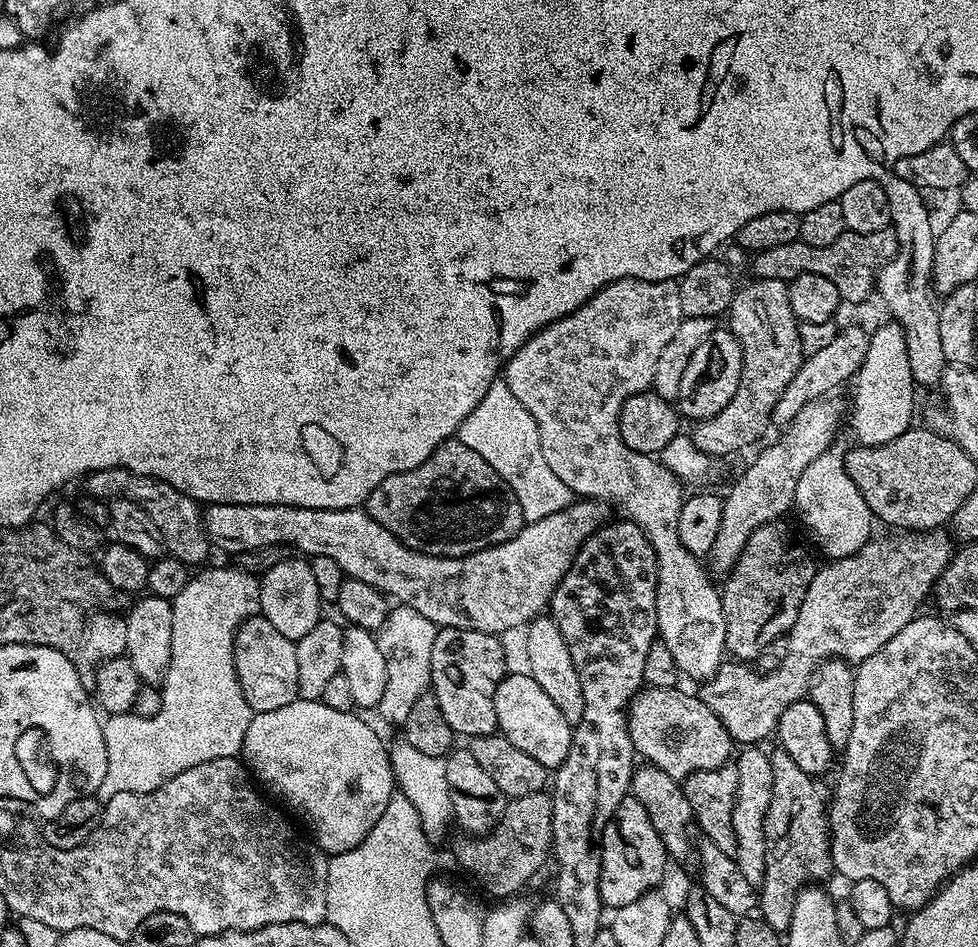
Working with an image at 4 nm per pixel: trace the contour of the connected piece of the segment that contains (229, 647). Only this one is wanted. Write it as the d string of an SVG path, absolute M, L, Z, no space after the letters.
M207 568L200 570L205 570L205 572L200 572L197 576L195 573L189 578L182 590L182 594L178 594L171 601L173 608L173 658L162 685L162 710L158 710L158 714L154 714L154 718L142 718L135 714L125 714L122 716L108 716L103 721L104 732L102 738L106 742L106 774L99 777L98 780L98 784L100 784L98 796L101 801L107 802L110 798L114 798L114 794L122 794L123 792L153 792L155 788L162 786L170 778L182 774L182 770L190 770L190 766L198 766L202 762L210 762L214 758L239 757L241 755L244 739L246 738L246 726L250 726L254 713L246 702L244 691L241 690L238 683L236 663L232 655L236 649L236 629L249 616L257 615L260 612L260 580L251 571L244 568L244 572L240 568Z

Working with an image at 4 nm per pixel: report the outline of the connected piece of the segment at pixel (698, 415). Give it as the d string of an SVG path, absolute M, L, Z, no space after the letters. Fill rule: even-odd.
M718 326L690 354L690 362L682 374L682 386L678 386L678 398L675 403L681 417L692 419L692 422L714 418L732 401L740 385L740 375L744 365L744 348L736 335L727 327Z

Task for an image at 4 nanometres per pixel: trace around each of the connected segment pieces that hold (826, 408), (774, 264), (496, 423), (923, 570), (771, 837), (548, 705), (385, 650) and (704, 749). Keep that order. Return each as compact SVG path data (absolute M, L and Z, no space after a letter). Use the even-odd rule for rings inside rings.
M821 398L819 400L811 400L806 402L806 406L802 406L802 410L798 410L796 415L796 423L791 425L789 436L781 438L777 444L772 444L737 480L736 485L729 490L728 496L723 497L724 509L722 510L722 526L718 526L718 538L714 538L714 546L710 553L710 561L712 560L712 568L716 572L724 572L723 574L731 573L732 568L740 560L740 555L746 550L746 544L750 542L750 538L756 530L763 524L770 524L781 519L780 516L784 511L793 507L793 500L795 498L795 486L799 480L799 476L806 466L818 452L815 444L827 445L828 435L831 434L832 429L835 428L836 423L840 420L840 406L836 402L832 402L830 398Z
M892 228L878 230L874 234L858 234L844 231L830 246L810 246L800 239L786 242L786 246L774 246L774 250L755 253L752 268L761 280L790 282L798 274L822 274L838 286L838 294L845 305L860 304L868 295L873 295L879 272L898 253L896 235Z
M497 378L494 381L482 402L461 422L458 438L470 446L474 454L482 454L482 458L486 458L486 462L498 470L498 474L519 500L525 521L546 518L548 514L573 504L574 494L570 486L566 486L566 482L562 482L562 478L550 470L546 457L542 455L538 426L530 410L526 410L526 406L522 406L522 402L510 394L510 386L503 379Z
M936 532L908 534L906 538L870 539L859 551L832 560L821 565L812 580L805 587L802 606L799 607L798 618L787 638L788 654L783 658L786 664L792 664L792 656L800 656L800 664L808 664L808 668L819 668L831 659L842 659L851 664L859 664L871 654L894 638L898 627L896 620L896 596L926 596L935 589L936 580L952 557L952 549L947 540Z
M776 750L771 753L772 769L774 770L774 794L770 800L770 810L766 820L766 874L763 884L759 885L759 911L763 919L773 929L787 929L789 920L792 919L792 912L796 909L796 900L800 897L803 888L815 885L817 882L824 882L828 875L833 875L832 849L830 847L830 829L828 827L829 805L826 803L826 796L820 793L817 781L790 754L783 750Z
M516 672L513 676L512 673L505 675L496 691L494 710L499 735L514 742L518 750L530 754L534 762L546 769L555 770L566 758L566 754L570 754L573 725L562 718L562 710L554 706L553 700L546 695L546 690L542 690L542 686L538 686L534 677L521 672Z
M396 606L389 611L388 620L378 633L380 649L386 658L386 694L382 694L378 712L390 723L403 726L414 701L429 691L432 683L430 654L434 654L434 638L437 626L430 618L422 618L418 610L407 606Z
M645 687L636 699L631 701L628 709L628 733L632 739L633 749L639 755L641 752L647 763L653 764L655 768L660 768L666 774L670 774L670 778L674 778L677 782L684 781L695 772L721 768L722 765L729 763L734 756L732 735L728 733L726 726L718 718L718 714L714 714L714 710L699 695L691 696L688 692L680 691L679 687Z

